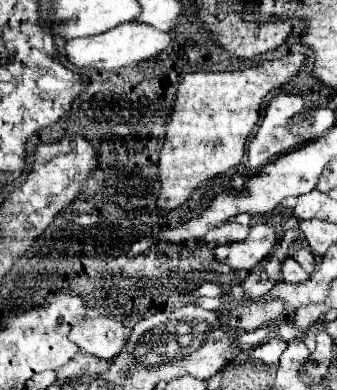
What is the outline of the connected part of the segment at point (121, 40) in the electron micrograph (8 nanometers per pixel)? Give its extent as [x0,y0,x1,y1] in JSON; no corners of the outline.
[66,21,174,71]

